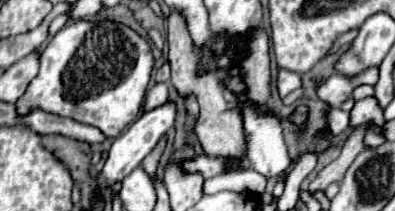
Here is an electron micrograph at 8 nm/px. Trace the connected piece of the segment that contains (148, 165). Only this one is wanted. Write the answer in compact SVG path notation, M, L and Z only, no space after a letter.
M161 138L161 142L155 146L155 150L143 160L143 164L141 164L141 168L147 172L147 174L155 174L155 168L157 168L157 162L159 162L159 158L161 158L161 152L163 152L163 148L165 148L165 138Z

